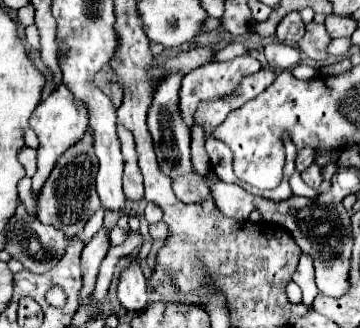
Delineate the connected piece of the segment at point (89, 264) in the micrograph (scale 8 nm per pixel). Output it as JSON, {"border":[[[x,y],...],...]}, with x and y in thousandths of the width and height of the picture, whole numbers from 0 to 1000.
{"border":[[[286,689],[231,756],[225,774],[225,823],[231,823],[231,884],[225,884],[225,915],[219,927],[236,927],[247,915],[247,896],[258,890],[275,811],[286,787],[297,780],[303,762],[303,701]]]}

